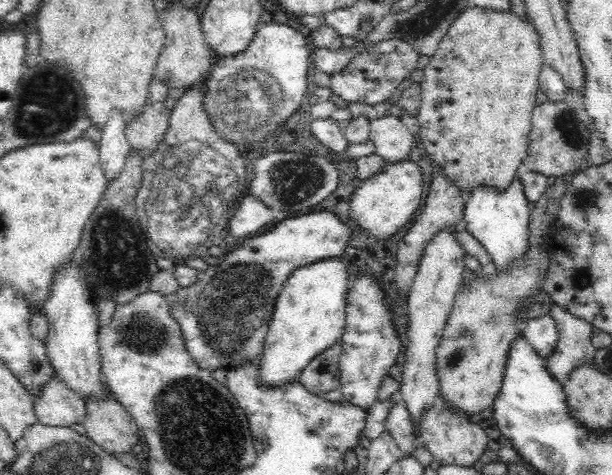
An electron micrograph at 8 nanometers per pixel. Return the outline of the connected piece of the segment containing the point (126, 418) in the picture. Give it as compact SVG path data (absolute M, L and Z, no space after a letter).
M112 395L86 399L86 412L83 425L88 439L112 455L133 453L140 427Z

